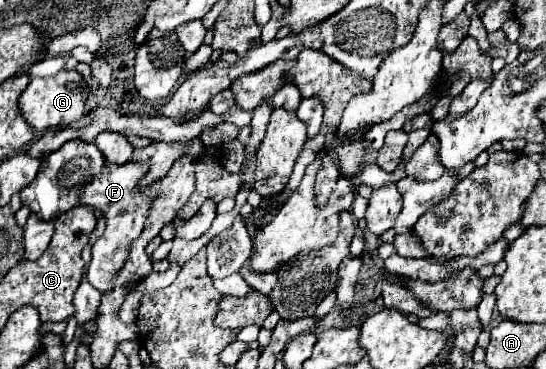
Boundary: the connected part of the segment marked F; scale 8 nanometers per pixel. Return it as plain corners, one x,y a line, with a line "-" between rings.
127,161
123,165
117,163
107,163
103,165
103,169
95,175
95,179
91,183
87,183
79,195
79,203
81,205
89,205
93,209
101,209
103,217
107,221
105,227
105,235
101,239
95,241
93,245
93,259
89,263
89,273
87,279
93,287
97,287
99,291
113,291
115,287
115,277
117,273
123,269
125,261
129,259
129,249
131,243
141,235
143,227
145,227
145,219
151,207
153,197
145,195
145,189
139,189
139,181
149,173
149,165
143,163
133,163

